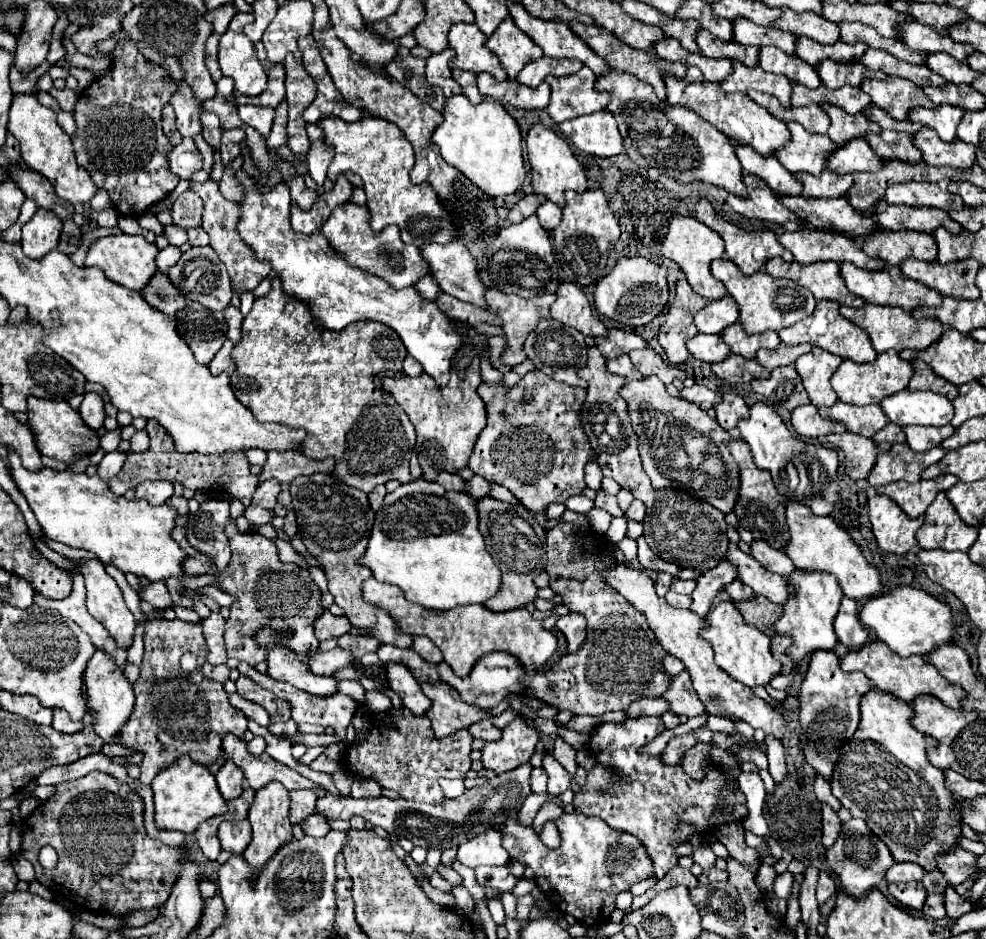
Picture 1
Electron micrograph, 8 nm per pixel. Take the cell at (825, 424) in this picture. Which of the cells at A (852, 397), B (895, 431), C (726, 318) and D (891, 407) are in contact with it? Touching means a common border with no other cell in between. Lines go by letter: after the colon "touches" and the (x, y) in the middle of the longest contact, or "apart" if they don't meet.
A: apart
B: apart
C: apart
D: apart

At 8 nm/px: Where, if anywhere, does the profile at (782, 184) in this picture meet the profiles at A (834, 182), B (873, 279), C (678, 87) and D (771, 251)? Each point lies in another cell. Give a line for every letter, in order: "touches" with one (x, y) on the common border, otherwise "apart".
A: touches (799, 181)
B: apart
C: touches (754, 149)
D: apart

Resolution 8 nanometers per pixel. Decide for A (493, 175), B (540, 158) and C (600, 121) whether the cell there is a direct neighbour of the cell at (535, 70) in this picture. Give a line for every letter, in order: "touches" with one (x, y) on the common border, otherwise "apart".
A: apart
B: apart
C: apart

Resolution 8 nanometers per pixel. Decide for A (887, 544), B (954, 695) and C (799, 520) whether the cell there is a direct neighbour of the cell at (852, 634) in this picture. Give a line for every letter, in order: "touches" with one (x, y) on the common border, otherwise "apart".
A: apart
B: touches (861, 646)
C: touches (850, 597)

